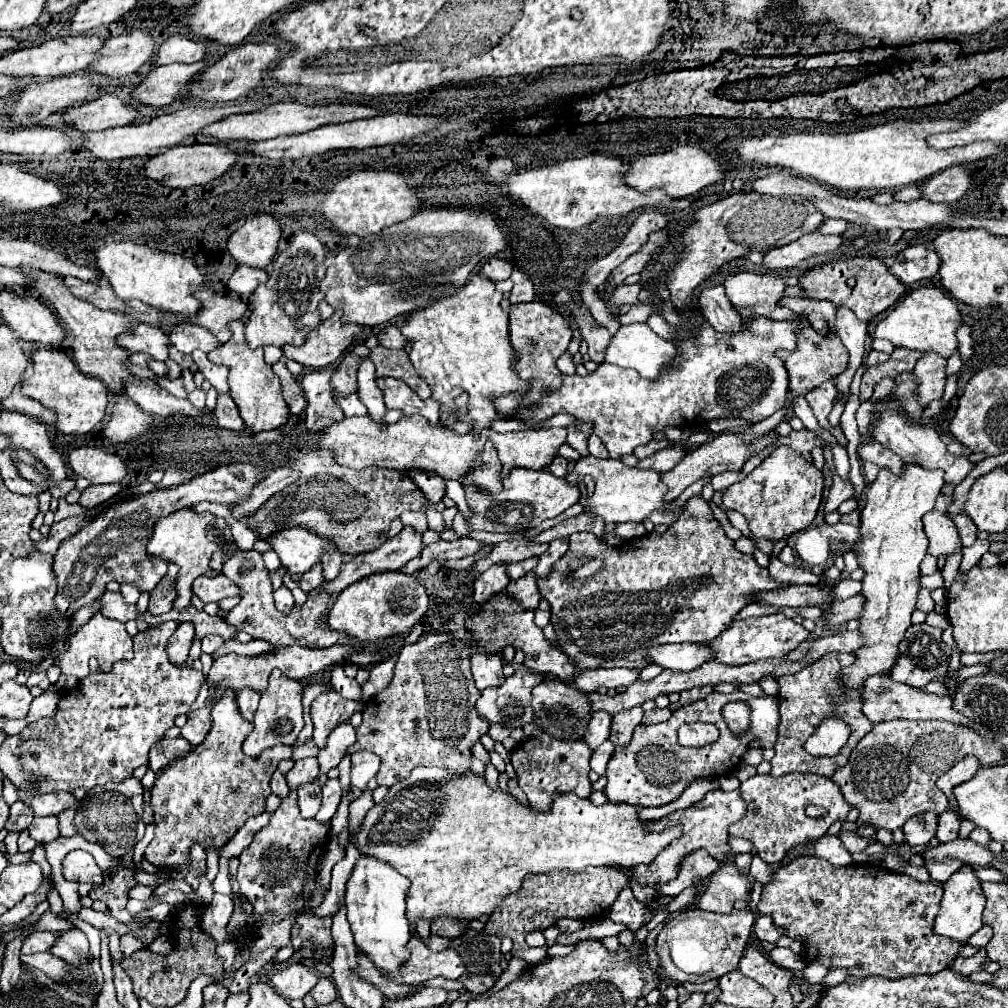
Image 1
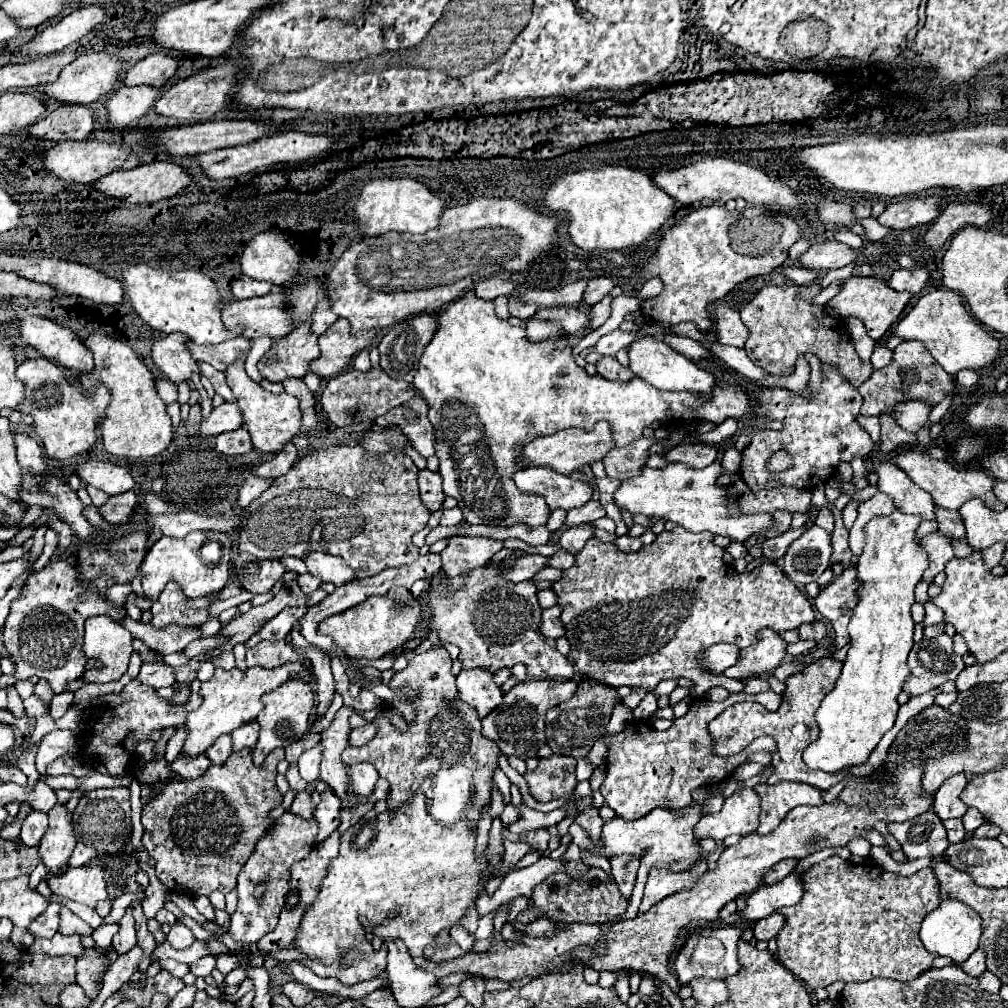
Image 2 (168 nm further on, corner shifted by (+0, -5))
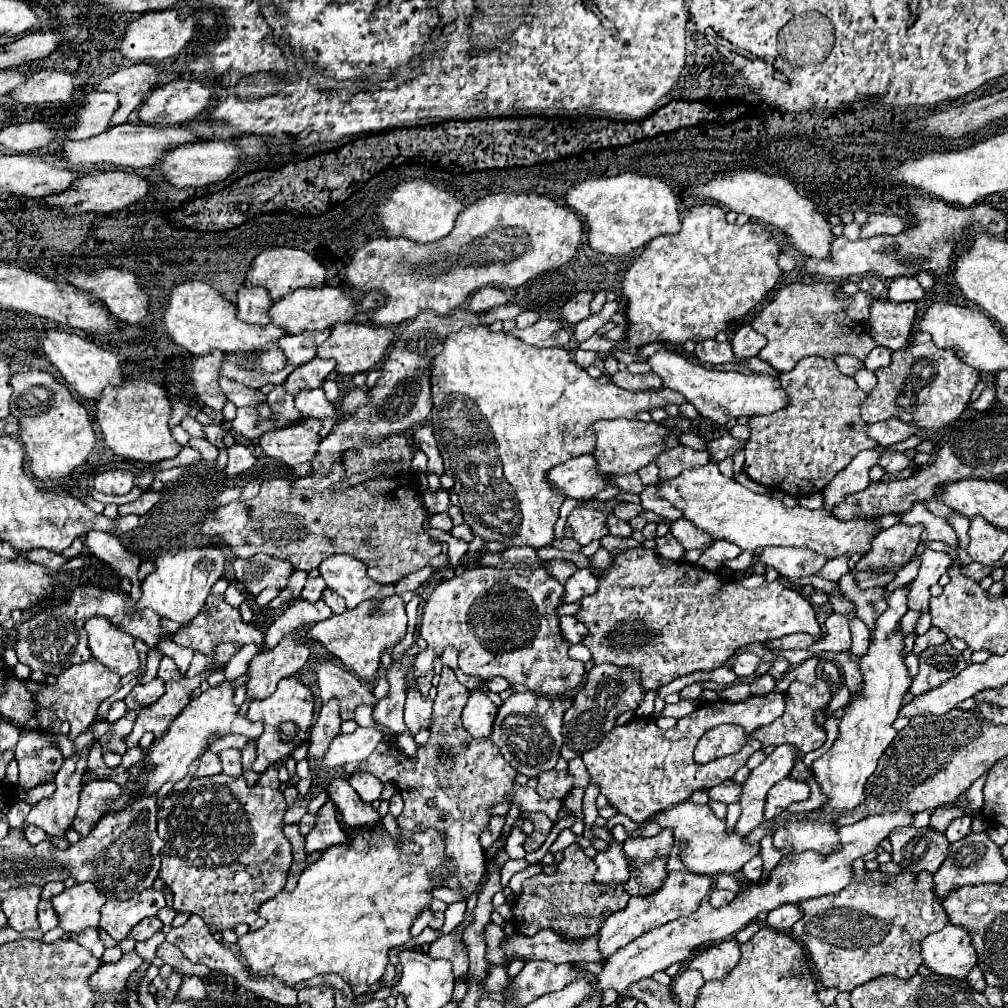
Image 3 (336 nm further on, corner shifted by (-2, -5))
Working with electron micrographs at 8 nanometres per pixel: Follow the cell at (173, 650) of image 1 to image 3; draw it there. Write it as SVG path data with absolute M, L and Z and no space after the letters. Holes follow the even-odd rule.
M161 678L151 680L151 684L137 684L131 694L127 694L125 704L127 710L141 710L149 704L153 704L157 698L161 698L165 692L165 682Z

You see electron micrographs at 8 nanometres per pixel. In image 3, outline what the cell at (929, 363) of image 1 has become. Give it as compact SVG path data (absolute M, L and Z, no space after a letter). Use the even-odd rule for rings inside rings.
M887 418L883 422L875 422L875 424L867 424L867 436L871 436L873 440L877 440L881 446L891 446L897 442L907 440L913 434L919 434L921 428L915 424L903 424L901 420Z

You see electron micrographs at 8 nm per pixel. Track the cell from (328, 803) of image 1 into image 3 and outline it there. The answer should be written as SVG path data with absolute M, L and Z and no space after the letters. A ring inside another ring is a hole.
M327 800L317 812L317 822L315 822L313 830L307 834L305 850L309 854L315 850L323 852L325 848L335 846L335 844L343 844L343 842L347 842L347 834L341 828L341 822L335 812L335 804L331 800Z

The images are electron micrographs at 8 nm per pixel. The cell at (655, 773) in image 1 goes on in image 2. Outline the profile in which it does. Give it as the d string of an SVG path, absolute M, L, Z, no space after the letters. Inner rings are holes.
M767 690L761 694L731 694L723 702L711 702L707 698L695 698L691 702L691 708L685 716L675 718L673 726L665 732L653 730L643 720L633 720L627 724L623 732L611 734L605 738L609 756L605 766L605 780L601 784L601 794L605 798L605 804L615 810L617 816L623 820L637 820L647 816L653 808L683 808L691 804L691 790L699 786L713 786L731 776L731 772L743 764L753 752L769 750L773 752L777 748L775 740L771 736L761 736L753 740L743 752L729 758L719 758L711 752L711 736L707 730L707 724L717 718L727 706L735 702L754 701L770 712L777 711L781 706L782 696Z

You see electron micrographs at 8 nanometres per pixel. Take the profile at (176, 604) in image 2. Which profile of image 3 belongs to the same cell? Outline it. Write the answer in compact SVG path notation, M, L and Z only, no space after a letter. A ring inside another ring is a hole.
M219 594L219 602L217 602L217 600L209 600L209 602L205 604L203 612L201 612L195 620L191 620L187 626L181 626L177 632L173 632L171 640L173 640L175 644L179 644L179 646L189 646L189 648L193 648L193 650L197 650L197 652L203 652L205 656L211 656L211 654L213 654L213 648L215 648L217 644L221 644L221 642L227 642L227 640L231 640L231 642L235 642L235 644L239 644L239 646L249 644L249 642L263 644L263 632L257 630L253 624L243 622L239 610L233 608L233 606L229 606L229 604L225 602L223 594Z

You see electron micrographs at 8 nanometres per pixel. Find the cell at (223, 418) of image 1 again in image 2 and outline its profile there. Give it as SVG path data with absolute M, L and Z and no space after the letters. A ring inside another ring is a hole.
M239 428L235 432L225 432L225 434L219 434L215 438L215 450L219 454L225 454L225 456L239 456L239 454L247 454L251 450L251 440L249 440L249 432L247 428Z

